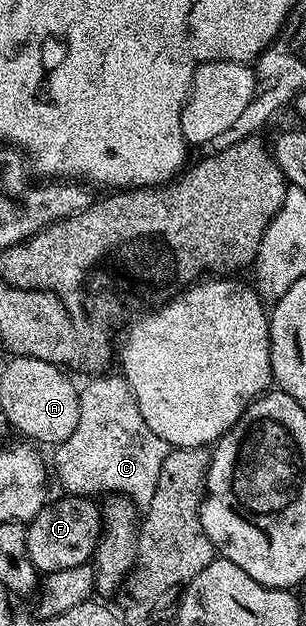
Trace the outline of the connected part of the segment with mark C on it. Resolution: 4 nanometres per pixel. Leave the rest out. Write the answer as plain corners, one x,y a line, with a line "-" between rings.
99,375
87,386
78,390
80,414
77,420
77,427
64,442
56,444
55,465
53,461
53,477
59,480
59,485
64,494
77,497
88,495
118,495
127,497
137,507
145,507
153,499
153,491
157,491
157,479
161,475
161,467
169,452
169,446
157,431
145,423
141,415
141,407
131,390
131,384
122,375
107,377

